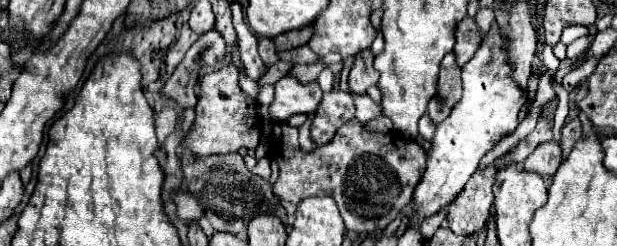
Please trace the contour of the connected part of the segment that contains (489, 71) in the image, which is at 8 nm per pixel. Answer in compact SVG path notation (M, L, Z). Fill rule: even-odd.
M496 23L490 27L476 55L462 67L462 83L462 99L456 103L448 119L438 123L426 171L414 191L414 207L422 217L434 215L448 205L460 189L464 189L480 159L500 141L502 135L512 133L518 127L518 111L526 103L526 95L510 79L506 41Z

